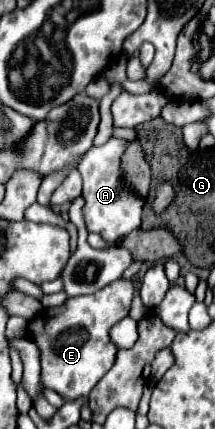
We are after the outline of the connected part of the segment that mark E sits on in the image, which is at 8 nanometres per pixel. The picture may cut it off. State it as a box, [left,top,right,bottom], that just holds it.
[28,279,134,401]

